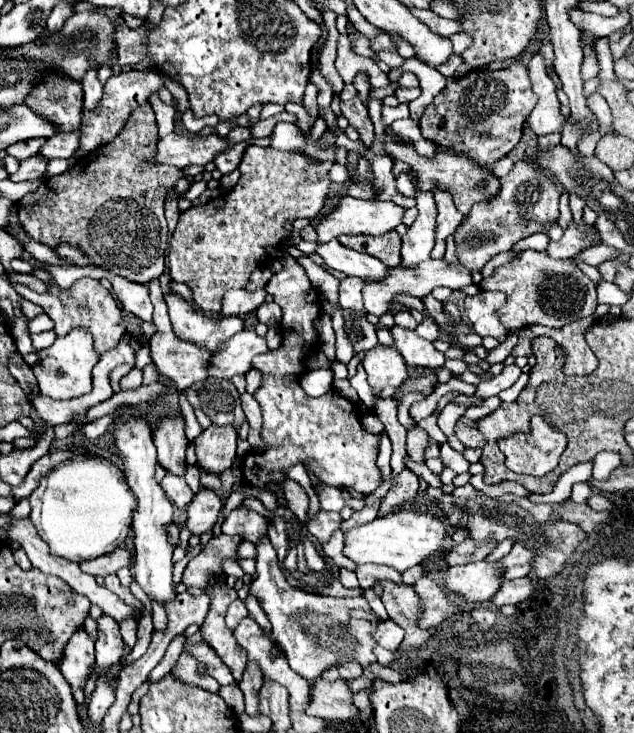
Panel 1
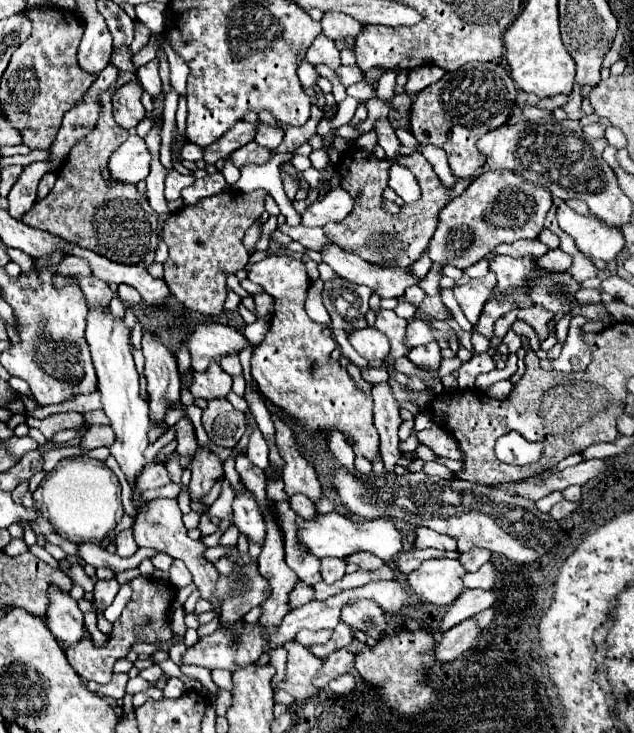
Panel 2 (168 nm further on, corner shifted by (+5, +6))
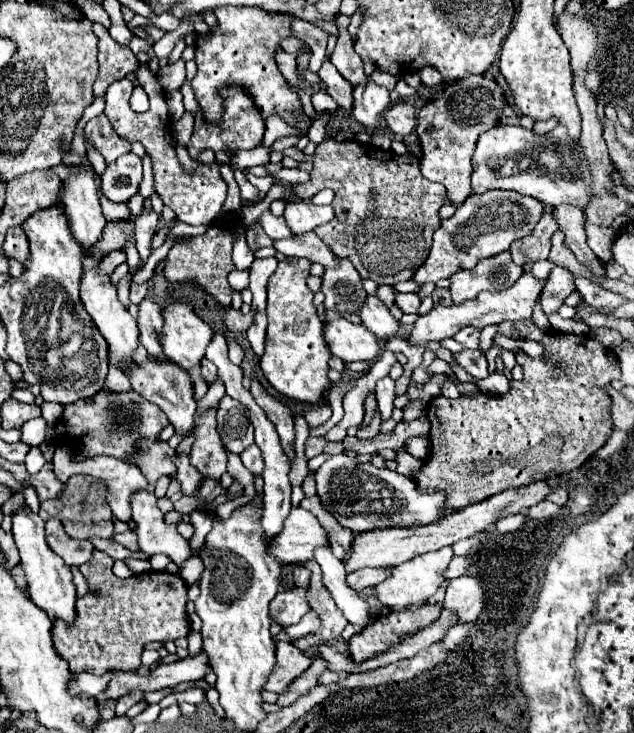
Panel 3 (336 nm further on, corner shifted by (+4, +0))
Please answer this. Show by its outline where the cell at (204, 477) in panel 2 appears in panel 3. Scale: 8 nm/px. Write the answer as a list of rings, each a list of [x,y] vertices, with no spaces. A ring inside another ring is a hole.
[[[210,408],[196,418],[190,462],[198,466],[206,478],[218,480],[226,472],[226,448],[216,432],[216,408]]]

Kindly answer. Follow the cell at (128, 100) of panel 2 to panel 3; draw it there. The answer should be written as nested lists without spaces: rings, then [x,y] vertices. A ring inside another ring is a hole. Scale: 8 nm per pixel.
[[[140,64],[134,70],[134,74],[136,74],[138,84],[150,96],[150,110],[144,114],[136,114],[128,104],[134,86],[128,80],[120,80],[120,82],[114,82],[106,92],[104,114],[108,116],[112,128],[116,130],[116,134],[120,138],[124,138],[128,142],[134,142],[134,140],[142,142],[142,146],[146,148],[146,154],[152,160],[152,168],[154,168],[154,190],[162,198],[162,202],[176,212],[176,218],[186,224],[212,222],[218,216],[218,212],[226,200],[226,182],[220,176],[220,164],[218,162],[200,164],[192,172],[186,172],[184,168],[180,168],[180,162],[176,156],[176,146],[174,146],[176,140],[172,138],[172,132],[170,132],[172,126],[170,126],[170,118],[168,118],[166,94],[162,90],[162,86],[158,84],[158,78],[148,68],[148,64]]]

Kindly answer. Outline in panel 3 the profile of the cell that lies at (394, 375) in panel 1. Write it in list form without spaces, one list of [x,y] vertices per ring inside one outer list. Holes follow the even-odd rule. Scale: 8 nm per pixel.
[[[346,318],[324,322],[324,340],[332,356],[342,358],[344,362],[372,362],[380,354],[380,344],[372,336],[372,332],[362,324],[348,322]]]

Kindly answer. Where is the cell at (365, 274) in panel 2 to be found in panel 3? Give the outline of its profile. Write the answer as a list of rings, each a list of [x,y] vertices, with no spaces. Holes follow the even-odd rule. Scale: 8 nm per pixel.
[[[304,232],[292,238],[274,240],[274,248],[284,256],[306,258],[310,262],[322,264],[324,268],[336,266],[336,256],[332,254],[332,250],[328,250],[328,246],[324,246],[324,242],[320,242],[320,238],[314,232]]]

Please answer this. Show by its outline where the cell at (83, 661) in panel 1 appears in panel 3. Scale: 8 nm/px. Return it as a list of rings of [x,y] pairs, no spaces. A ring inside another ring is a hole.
[[[28,506],[12,510],[12,536],[20,552],[20,566],[26,574],[28,594],[36,606],[46,610],[50,618],[64,618],[64,622],[74,622],[76,618],[76,586],[72,582],[72,572],[64,566],[62,558],[56,558],[44,540],[44,520],[32,512]]]

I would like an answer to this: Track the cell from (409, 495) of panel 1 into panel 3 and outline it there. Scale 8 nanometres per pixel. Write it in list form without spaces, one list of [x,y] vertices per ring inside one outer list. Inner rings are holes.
[[[390,376],[378,380],[376,384],[376,402],[382,412],[382,420],[388,420],[392,416],[392,404],[394,404],[394,380]]]

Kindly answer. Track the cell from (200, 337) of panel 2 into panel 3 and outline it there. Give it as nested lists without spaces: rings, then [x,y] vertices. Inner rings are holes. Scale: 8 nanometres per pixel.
[[[184,300],[168,304],[162,310],[162,318],[164,318],[164,326],[160,332],[160,344],[164,348],[166,358],[172,358],[172,362],[182,366],[184,370],[200,366],[200,360],[204,358],[204,350],[214,334],[212,328],[194,312],[194,306],[190,302],[184,302]]]

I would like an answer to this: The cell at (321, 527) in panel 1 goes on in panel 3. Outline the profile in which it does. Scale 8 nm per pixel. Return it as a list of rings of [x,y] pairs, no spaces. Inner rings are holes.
[[[252,378],[252,388],[250,388],[256,404],[268,414],[268,420],[276,426],[276,432],[280,436],[280,442],[286,450],[286,454],[290,456],[290,460],[294,460],[294,452],[292,452],[292,442],[294,442],[294,420],[292,420],[292,412],[288,406],[284,406],[280,400],[276,400],[274,396],[270,396],[266,392],[266,388],[260,384],[258,378]]]

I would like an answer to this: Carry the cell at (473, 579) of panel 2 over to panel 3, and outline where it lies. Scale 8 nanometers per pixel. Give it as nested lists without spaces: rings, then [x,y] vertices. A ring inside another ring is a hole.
[[[460,576],[450,580],[444,598],[444,610],[450,610],[458,616],[456,624],[468,624],[478,618],[484,608],[484,594],[476,578]]]

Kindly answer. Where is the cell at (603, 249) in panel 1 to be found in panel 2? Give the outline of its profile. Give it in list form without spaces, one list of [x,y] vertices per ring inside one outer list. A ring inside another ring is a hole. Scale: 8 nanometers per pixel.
[[[561,248],[549,250],[545,256],[539,258],[539,264],[543,264],[543,268],[551,268],[555,272],[565,272],[567,268],[571,268],[571,262],[573,262],[573,256],[563,252]]]

